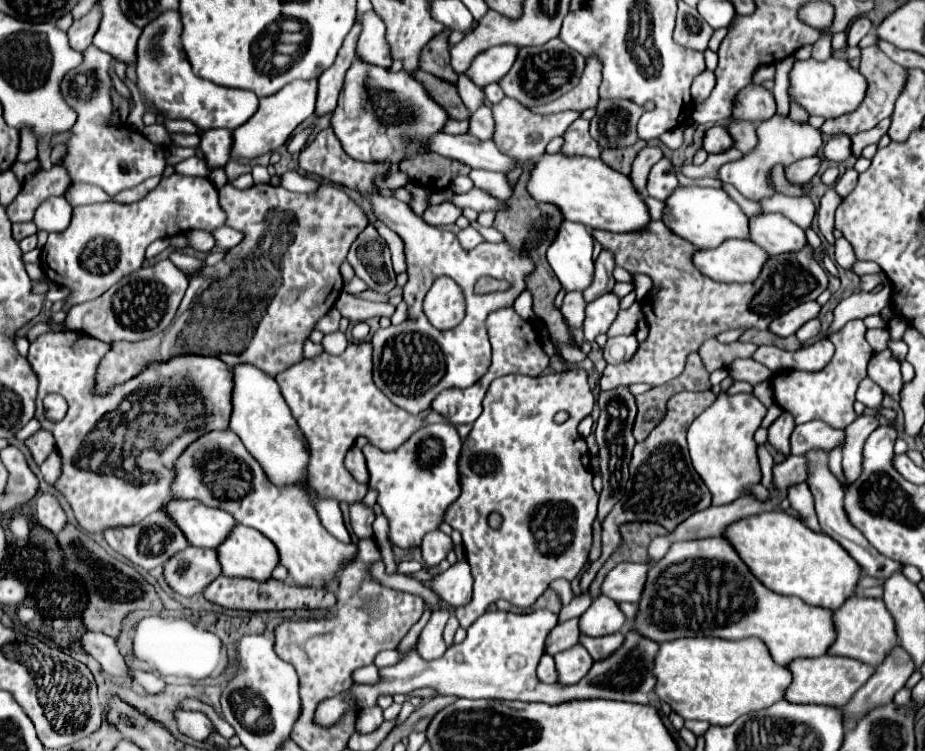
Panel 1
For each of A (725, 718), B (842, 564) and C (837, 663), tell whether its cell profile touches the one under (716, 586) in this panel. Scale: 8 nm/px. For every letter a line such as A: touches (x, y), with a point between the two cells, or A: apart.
A: touches (733, 639)
B: touches (768, 587)
C: touches (807, 658)

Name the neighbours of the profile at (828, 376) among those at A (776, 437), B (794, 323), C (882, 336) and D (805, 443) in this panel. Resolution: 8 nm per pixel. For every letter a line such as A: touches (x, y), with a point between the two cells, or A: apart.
A: touches (792, 416)
B: apart
C: touches (868, 341)
D: touches (821, 422)

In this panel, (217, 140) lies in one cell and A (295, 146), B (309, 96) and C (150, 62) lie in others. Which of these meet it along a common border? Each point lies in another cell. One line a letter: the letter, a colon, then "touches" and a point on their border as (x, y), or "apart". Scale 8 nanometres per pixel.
A: apart
B: touches (231, 144)
C: touches (218, 127)

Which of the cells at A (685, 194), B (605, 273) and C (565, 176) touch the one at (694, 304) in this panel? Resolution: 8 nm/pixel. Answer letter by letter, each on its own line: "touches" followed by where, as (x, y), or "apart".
A: touches (678, 234)
B: touches (612, 253)
C: touches (622, 232)

